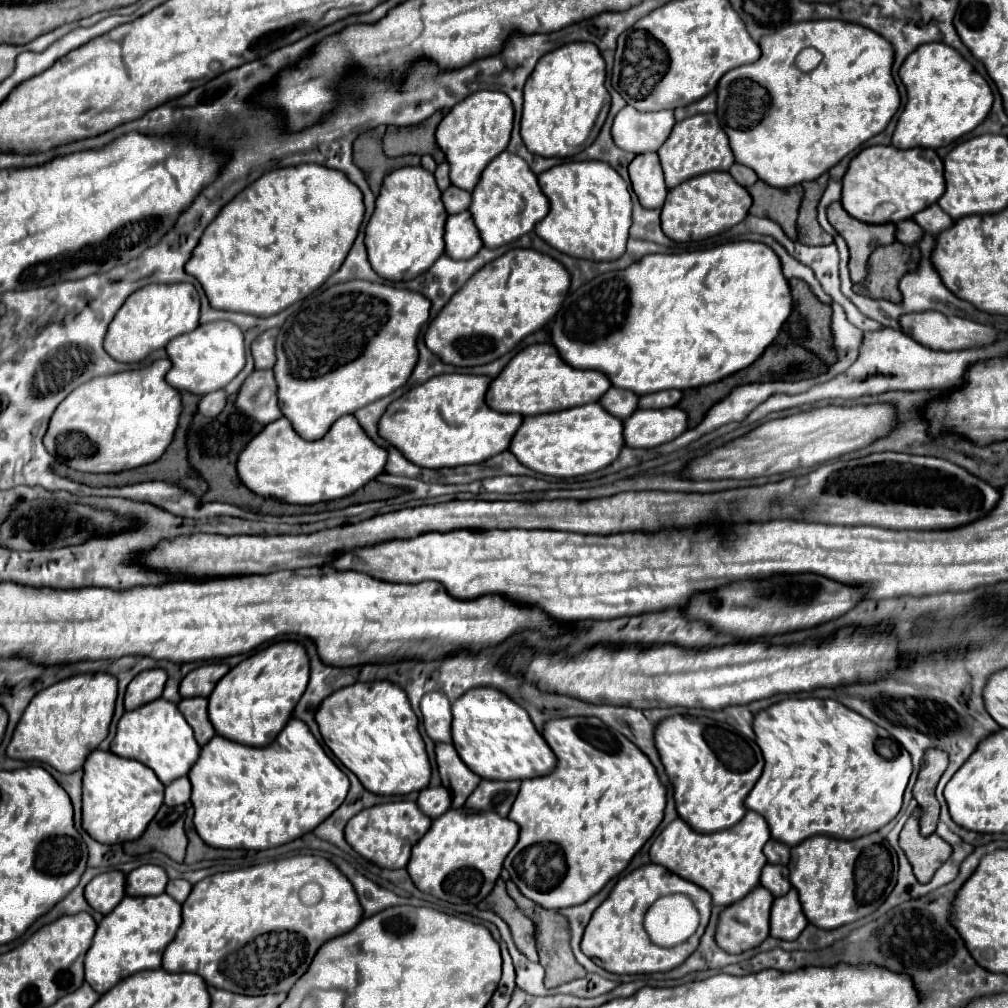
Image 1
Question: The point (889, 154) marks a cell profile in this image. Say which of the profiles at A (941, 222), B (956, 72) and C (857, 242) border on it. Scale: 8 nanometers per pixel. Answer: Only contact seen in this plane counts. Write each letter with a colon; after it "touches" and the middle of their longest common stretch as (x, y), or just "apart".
A: touches (923, 209)
B: touches (912, 147)
C: touches (860, 220)

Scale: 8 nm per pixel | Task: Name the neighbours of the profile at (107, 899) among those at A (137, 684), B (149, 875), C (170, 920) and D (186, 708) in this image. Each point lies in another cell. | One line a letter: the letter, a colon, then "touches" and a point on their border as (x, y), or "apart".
A: apart
B: touches (125, 885)
C: touches (116, 905)
D: apart

